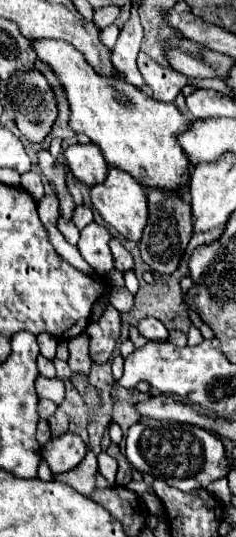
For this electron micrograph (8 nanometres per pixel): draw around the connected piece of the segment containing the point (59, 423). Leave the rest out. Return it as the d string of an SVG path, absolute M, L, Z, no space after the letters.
M57 409L55 415L49 419L49 427L51 427L53 437L61 437L61 435L65 435L65 433L67 433L67 423L69 423L67 415L65 415L61 409Z

